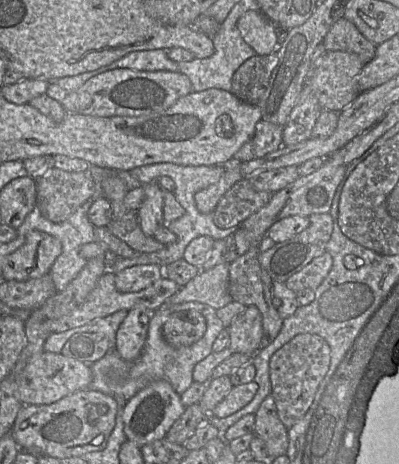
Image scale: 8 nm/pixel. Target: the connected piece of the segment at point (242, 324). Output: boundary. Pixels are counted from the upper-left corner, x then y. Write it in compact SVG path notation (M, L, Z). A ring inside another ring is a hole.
M248 306L227 329L230 334L228 348L234 352L255 354L263 345L262 314L256 306Z

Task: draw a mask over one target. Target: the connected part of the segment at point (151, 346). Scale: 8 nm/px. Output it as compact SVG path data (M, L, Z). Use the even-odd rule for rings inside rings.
M164 304L151 313L147 339L142 353L137 360L128 361L132 363L130 366L130 376L127 381L110 382L109 380L110 363L112 363L114 359L121 359L117 351L113 349L99 361L90 364L92 371L92 382L87 389L112 395L122 403L127 402L140 390L157 380L168 381L174 390L180 395L187 390L194 382L193 371L196 364L206 358L213 351L213 343L225 326L217 316L217 309L204 304L204 309L201 311L207 320L207 330L204 336L189 346L178 348L172 347L163 338L163 325L171 314L173 305L175 304Z

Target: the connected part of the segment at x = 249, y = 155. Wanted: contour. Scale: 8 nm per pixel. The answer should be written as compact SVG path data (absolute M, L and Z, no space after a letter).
M259 121L253 137L234 154L233 159L243 163L276 151L283 146L283 129L284 126Z

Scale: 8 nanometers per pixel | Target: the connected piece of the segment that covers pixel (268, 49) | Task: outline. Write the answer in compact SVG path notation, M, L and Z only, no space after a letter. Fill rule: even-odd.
M248 10L239 18L238 29L257 55L268 55L277 53L280 48L275 24L278 23L268 19L261 11Z

